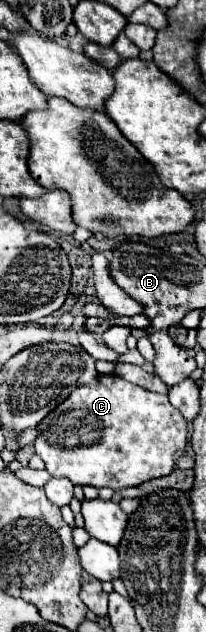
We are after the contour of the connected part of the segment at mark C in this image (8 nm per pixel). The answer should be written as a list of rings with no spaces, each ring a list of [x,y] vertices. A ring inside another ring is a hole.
[[[98,375],[94,381],[86,383],[86,385],[80,385],[62,405],[58,405],[58,409],[50,411],[46,415],[46,419],[42,419],[38,423],[38,437],[36,437],[36,443],[34,443],[34,451],[36,455],[46,463],[46,471],[52,475],[52,477],[66,477],[70,479],[74,485],[80,485],[80,487],[110,487],[110,489],[124,489],[124,487],[136,487],[144,481],[150,481],[154,477],[164,477],[164,475],[170,475],[172,469],[174,469],[174,455],[178,451],[184,451],[184,445],[186,445],[186,439],[188,439],[188,427],[186,427],[186,419],[182,417],[182,413],[178,413],[178,409],[174,409],[168,401],[168,395],[160,395],[160,393],[152,393],[144,387],[138,387],[118,375]]]

